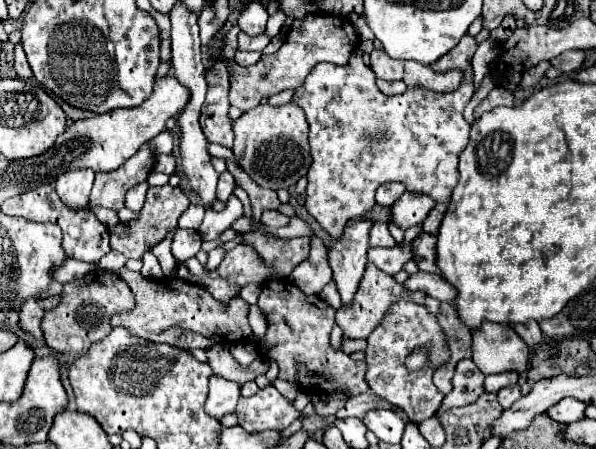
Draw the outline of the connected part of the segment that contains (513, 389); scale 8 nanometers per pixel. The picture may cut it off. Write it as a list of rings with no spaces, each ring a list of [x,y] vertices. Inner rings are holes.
[[[506,385],[506,387],[502,387],[502,389],[496,393],[496,397],[498,397],[498,403],[500,403],[504,409],[508,409],[514,401],[520,399],[520,385]]]

